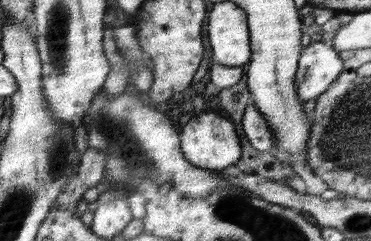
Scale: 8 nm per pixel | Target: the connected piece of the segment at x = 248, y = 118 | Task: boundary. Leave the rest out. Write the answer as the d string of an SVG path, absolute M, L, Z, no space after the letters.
M250 104L243 115L243 132L248 138L250 145L258 151L270 151L275 147L275 135L269 125L254 106Z

